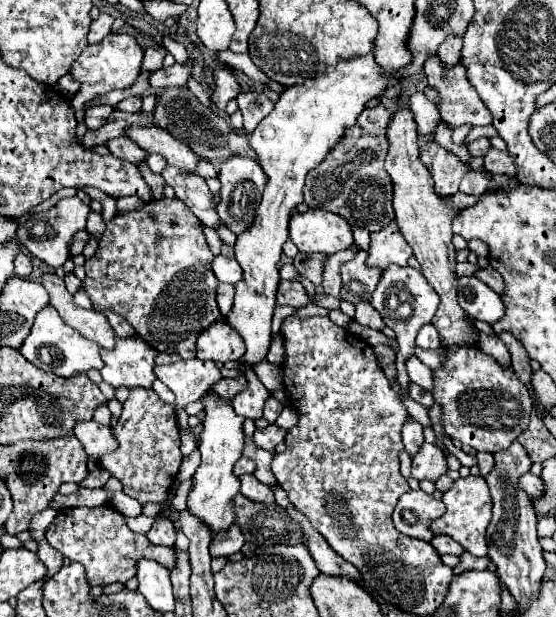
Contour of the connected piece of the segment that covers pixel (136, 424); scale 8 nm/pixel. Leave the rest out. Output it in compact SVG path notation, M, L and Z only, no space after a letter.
M140 386L130 390L130 396L122 404L124 410L112 434L118 440L118 448L112 454L104 454L98 464L122 482L122 492L140 504L162 504L168 498L168 490L180 470L180 430L172 406L162 402L154 390L142 390Z

